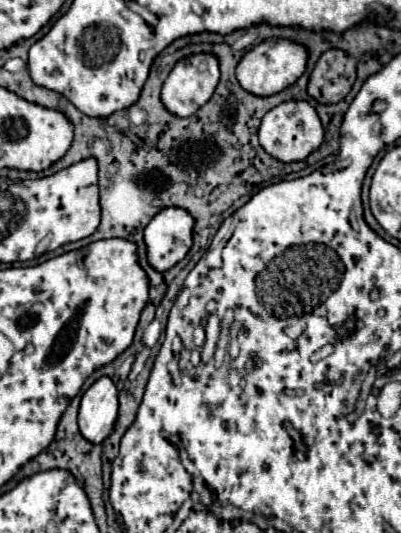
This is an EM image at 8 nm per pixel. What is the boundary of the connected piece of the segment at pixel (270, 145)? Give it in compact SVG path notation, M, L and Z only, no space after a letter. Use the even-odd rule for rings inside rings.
M284 101L278 107L270 109L258 129L258 139L260 145L276 159L284 161L284 163L292 163L292 161L304 161L314 149L320 147L322 139L324 139L324 127L320 123L320 117L316 113L316 109L308 103L308 101Z

